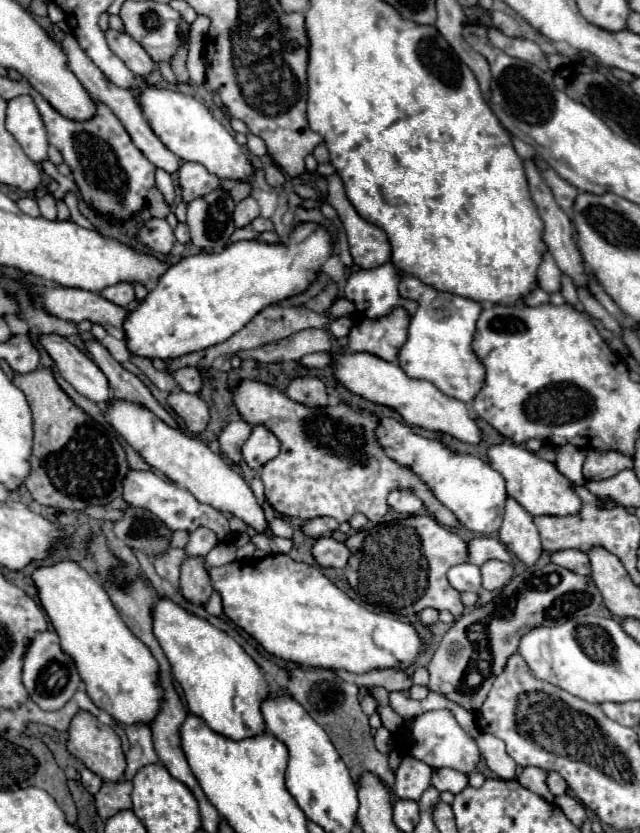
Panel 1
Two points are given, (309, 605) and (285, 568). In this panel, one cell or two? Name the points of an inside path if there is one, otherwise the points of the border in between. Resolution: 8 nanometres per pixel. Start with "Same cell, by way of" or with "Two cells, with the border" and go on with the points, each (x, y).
Same cell, by way of (303, 595)

